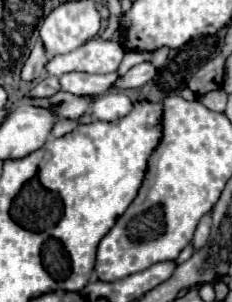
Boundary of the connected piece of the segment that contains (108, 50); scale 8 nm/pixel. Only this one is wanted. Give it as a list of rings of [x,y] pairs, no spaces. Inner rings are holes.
[[[91,39],[71,53],[51,57],[45,69],[49,75],[55,75],[55,77],[61,77],[63,73],[69,73],[69,71],[111,73],[111,71],[117,71],[121,59],[123,59],[123,47],[119,43]]]

